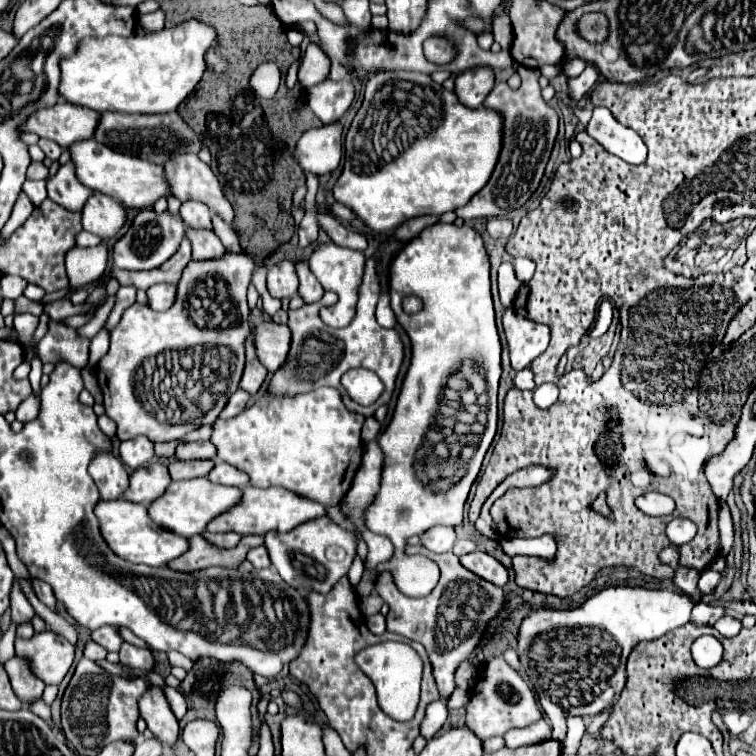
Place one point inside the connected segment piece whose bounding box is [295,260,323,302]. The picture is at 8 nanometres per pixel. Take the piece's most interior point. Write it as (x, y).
(310, 289)

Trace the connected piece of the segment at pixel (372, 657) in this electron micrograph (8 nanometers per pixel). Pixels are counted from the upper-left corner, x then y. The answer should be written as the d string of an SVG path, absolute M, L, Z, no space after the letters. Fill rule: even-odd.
M396 641L381 642L355 654L355 662L361 668L361 672L367 674L371 678L371 682L375 684L377 696L379 696L379 706L387 716L391 716L397 722L407 722L415 716L415 710L419 704L423 662L411 646Z

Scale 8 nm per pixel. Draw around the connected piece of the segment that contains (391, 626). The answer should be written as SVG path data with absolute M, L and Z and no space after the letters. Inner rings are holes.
M407 546L407 554L425 554L433 562L439 564L441 578L439 578L439 584L433 588L433 592L429 594L429 598L417 600L417 598L409 598L409 596L401 594L393 582L391 572L379 574L375 590L391 608L387 614L387 630L393 634L401 634L409 640L421 642L425 646L429 660L433 664L433 676L437 680L441 698L447 700L451 696L451 692L455 690L453 674L455 674L457 666L473 656L475 648L481 644L481 640L487 632L489 622L493 618L497 618L497 614L505 608L507 592L501 586L485 582L483 578L479 578L473 572L469 572L467 568L463 568L459 558L453 552L435 554L423 546ZM477 586L479 586L479 594L485 596L485 600L481 604L479 604ZM473 604L479 604L479 616L477 616L477 612L473 612Z

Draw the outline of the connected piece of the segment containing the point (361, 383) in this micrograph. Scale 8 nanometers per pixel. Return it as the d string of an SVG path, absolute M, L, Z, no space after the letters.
M364 368L348 370L341 377L341 384L352 400L363 406L374 403L383 391L383 384L379 377Z

